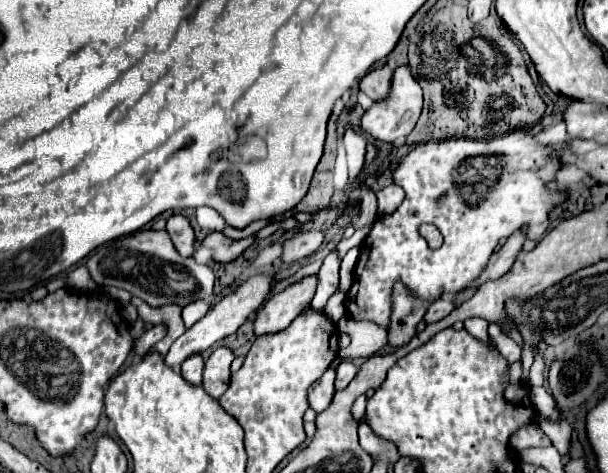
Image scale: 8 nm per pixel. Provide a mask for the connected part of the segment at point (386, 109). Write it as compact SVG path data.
M399 66L395 68L393 80L391 80L391 94L387 94L383 102L373 102L373 106L363 114L361 130L381 142L395 142L399 138L405 138L415 128L417 118L421 114L421 106L423 106L423 92L419 82L415 82L407 66Z

